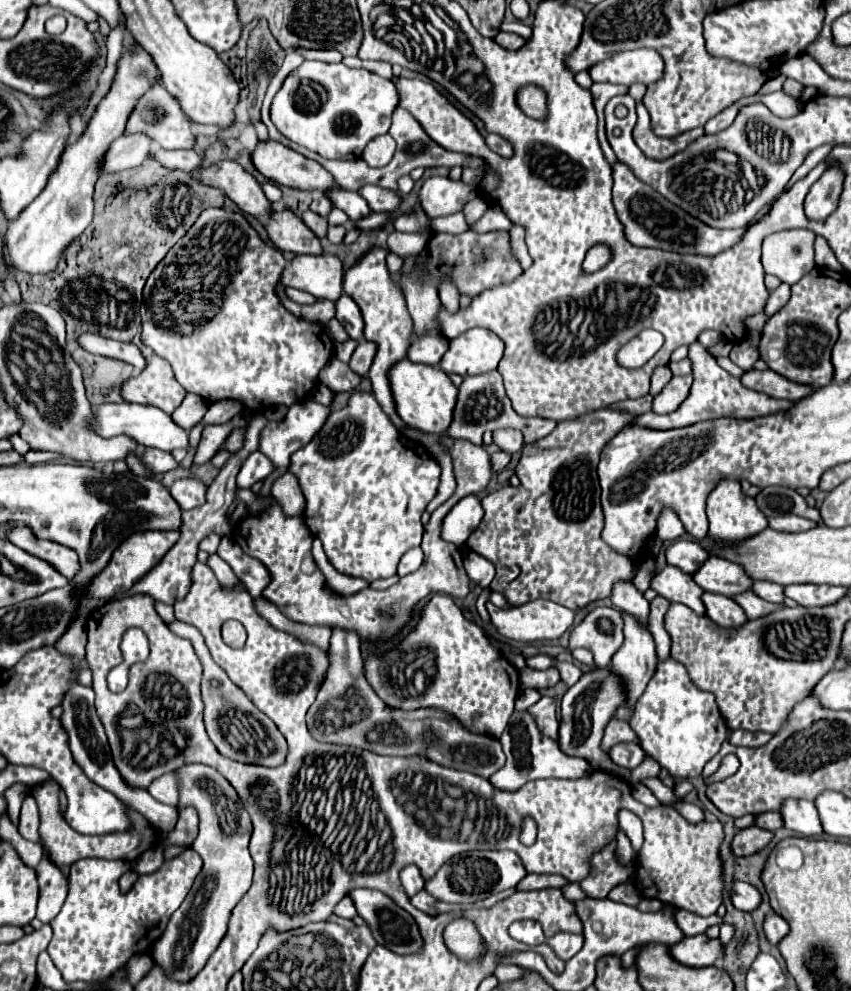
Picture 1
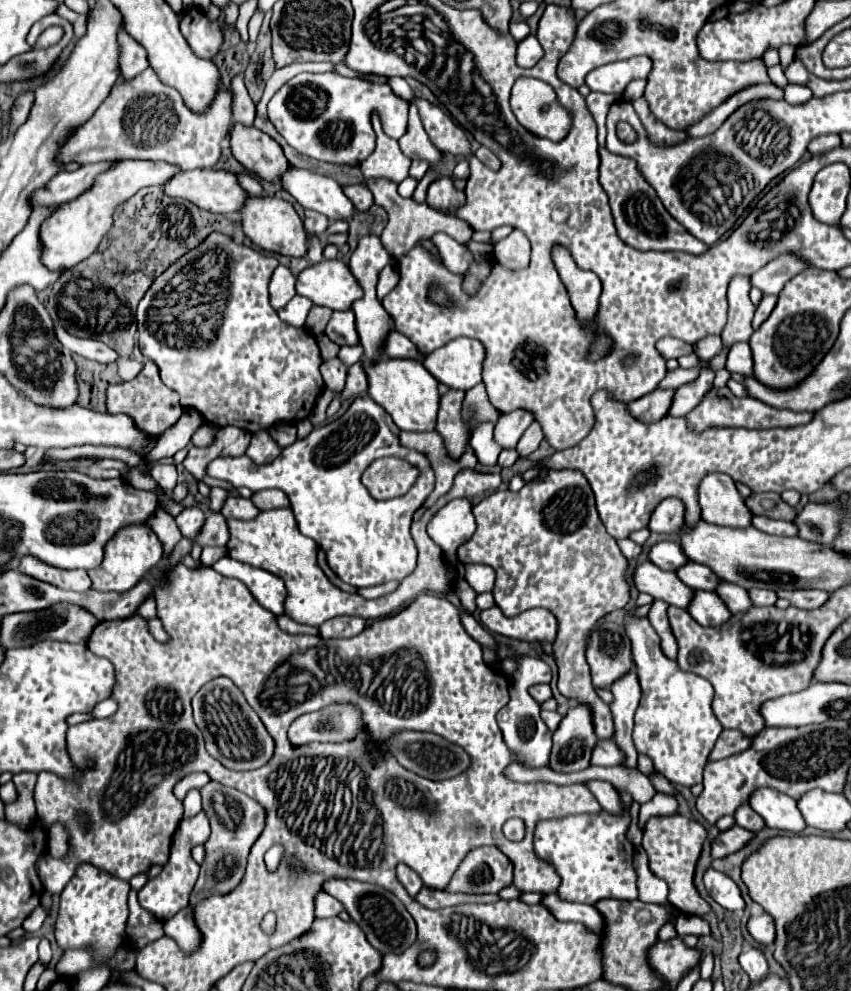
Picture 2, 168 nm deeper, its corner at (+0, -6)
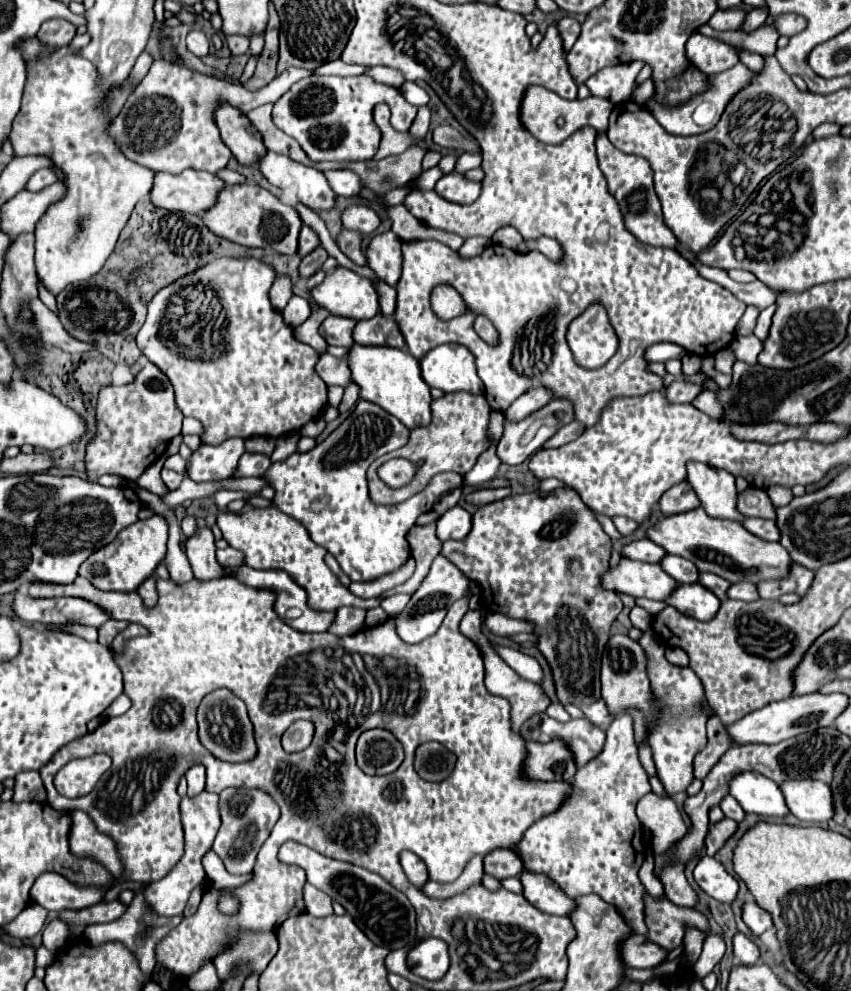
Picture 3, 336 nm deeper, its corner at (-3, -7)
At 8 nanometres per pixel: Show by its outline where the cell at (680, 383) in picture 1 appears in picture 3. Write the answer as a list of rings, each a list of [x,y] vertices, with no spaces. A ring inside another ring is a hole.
[[[725,347],[721,349],[717,355],[715,355],[715,369],[719,373],[725,373],[725,375],[731,375],[731,365],[735,361],[735,355],[731,351],[731,347]]]

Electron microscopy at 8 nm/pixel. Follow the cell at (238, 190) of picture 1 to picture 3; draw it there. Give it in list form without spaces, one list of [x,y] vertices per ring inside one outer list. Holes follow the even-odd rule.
[[[187,169],[179,175],[157,173],[151,201],[161,209],[203,215],[205,209],[217,203],[217,193],[221,193],[223,187],[223,179],[205,171]]]

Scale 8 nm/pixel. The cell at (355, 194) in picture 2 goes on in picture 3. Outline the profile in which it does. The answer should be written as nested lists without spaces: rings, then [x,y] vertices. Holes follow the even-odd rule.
[[[343,169],[343,171],[325,171],[325,177],[327,177],[331,189],[337,195],[341,195],[341,197],[357,197],[361,193],[361,181],[349,169]]]

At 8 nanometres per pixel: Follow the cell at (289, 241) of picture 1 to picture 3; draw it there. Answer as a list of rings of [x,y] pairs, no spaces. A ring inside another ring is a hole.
[[[233,185],[225,187],[219,193],[217,203],[203,215],[205,225],[217,233],[219,237],[225,237],[233,243],[247,245],[247,247],[261,247],[261,249],[273,249],[283,255],[297,255],[299,249],[299,231],[303,227],[303,221],[299,213],[281,203],[273,193],[259,185]]]

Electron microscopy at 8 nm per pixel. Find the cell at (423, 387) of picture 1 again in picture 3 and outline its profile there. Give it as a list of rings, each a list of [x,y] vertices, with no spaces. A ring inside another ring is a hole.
[[[353,345],[347,357],[351,367],[351,379],[361,387],[361,399],[377,403],[387,413],[397,417],[407,429],[429,425],[431,421],[431,389],[421,377],[419,361],[413,359],[405,349],[393,347],[361,347]]]

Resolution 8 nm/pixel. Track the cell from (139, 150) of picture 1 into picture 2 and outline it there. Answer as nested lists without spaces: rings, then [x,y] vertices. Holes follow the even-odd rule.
[[[98,162],[98,164],[88,164],[86,168],[78,168],[76,172],[58,172],[44,188],[38,188],[30,194],[30,206],[38,208],[56,208],[90,188],[90,182],[110,168],[112,162]]]

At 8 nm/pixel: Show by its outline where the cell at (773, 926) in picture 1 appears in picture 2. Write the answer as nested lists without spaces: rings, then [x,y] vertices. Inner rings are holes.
[[[764,912],[762,916],[750,916],[746,928],[748,928],[750,936],[752,936],[756,942],[760,942],[760,944],[764,944],[764,946],[768,946],[768,944],[774,942],[774,932],[776,932],[776,928],[774,928],[774,920],[772,920],[770,914]]]

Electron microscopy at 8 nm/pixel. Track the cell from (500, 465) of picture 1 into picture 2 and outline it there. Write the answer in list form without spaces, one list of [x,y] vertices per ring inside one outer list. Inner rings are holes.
[[[506,448],[506,450],[502,450],[500,456],[498,456],[498,466],[508,468],[508,466],[512,466],[516,460],[518,460],[518,452],[516,452],[514,448]]]

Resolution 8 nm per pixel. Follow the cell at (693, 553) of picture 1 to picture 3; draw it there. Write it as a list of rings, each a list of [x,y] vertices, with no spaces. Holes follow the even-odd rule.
[[[643,539],[643,541],[633,541],[623,549],[625,557],[631,557],[635,561],[645,561],[645,563],[661,563],[661,559],[667,555],[667,551],[663,547],[659,547],[657,543]]]

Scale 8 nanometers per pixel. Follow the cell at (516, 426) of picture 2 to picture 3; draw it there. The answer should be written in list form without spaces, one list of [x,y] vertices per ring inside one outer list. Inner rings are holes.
[[[543,387],[539,389],[529,389],[527,393],[523,393],[507,411],[505,417],[507,421],[523,421],[525,417],[529,417],[531,413],[539,411],[541,407],[545,407],[551,401],[551,393]]]

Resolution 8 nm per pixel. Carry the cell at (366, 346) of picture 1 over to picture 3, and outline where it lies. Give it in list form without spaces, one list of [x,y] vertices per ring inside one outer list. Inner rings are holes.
[[[351,381],[351,383],[345,387],[345,395],[343,395],[343,401],[341,401],[341,405],[339,405],[339,411],[343,413],[343,411],[351,409],[357,401],[359,401],[359,387]]]

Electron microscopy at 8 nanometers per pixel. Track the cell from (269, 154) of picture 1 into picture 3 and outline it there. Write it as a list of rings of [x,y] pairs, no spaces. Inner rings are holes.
[[[221,105],[215,111],[215,121],[221,131],[223,143],[231,149],[241,165],[257,165],[257,157],[265,153],[261,133],[253,129],[253,123],[231,105]]]

